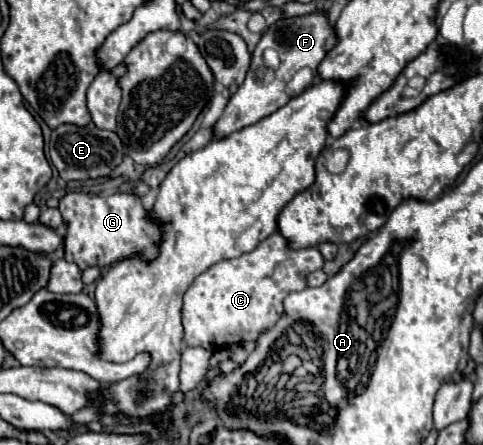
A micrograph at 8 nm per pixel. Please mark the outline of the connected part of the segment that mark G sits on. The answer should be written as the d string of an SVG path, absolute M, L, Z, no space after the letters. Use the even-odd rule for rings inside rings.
M70 192L60 200L60 212L68 224L64 238L66 260L76 262L82 270L88 266L108 266L140 252L144 258L156 256L160 230L154 222L148 222L140 198L134 194L112 194L108 198Z

